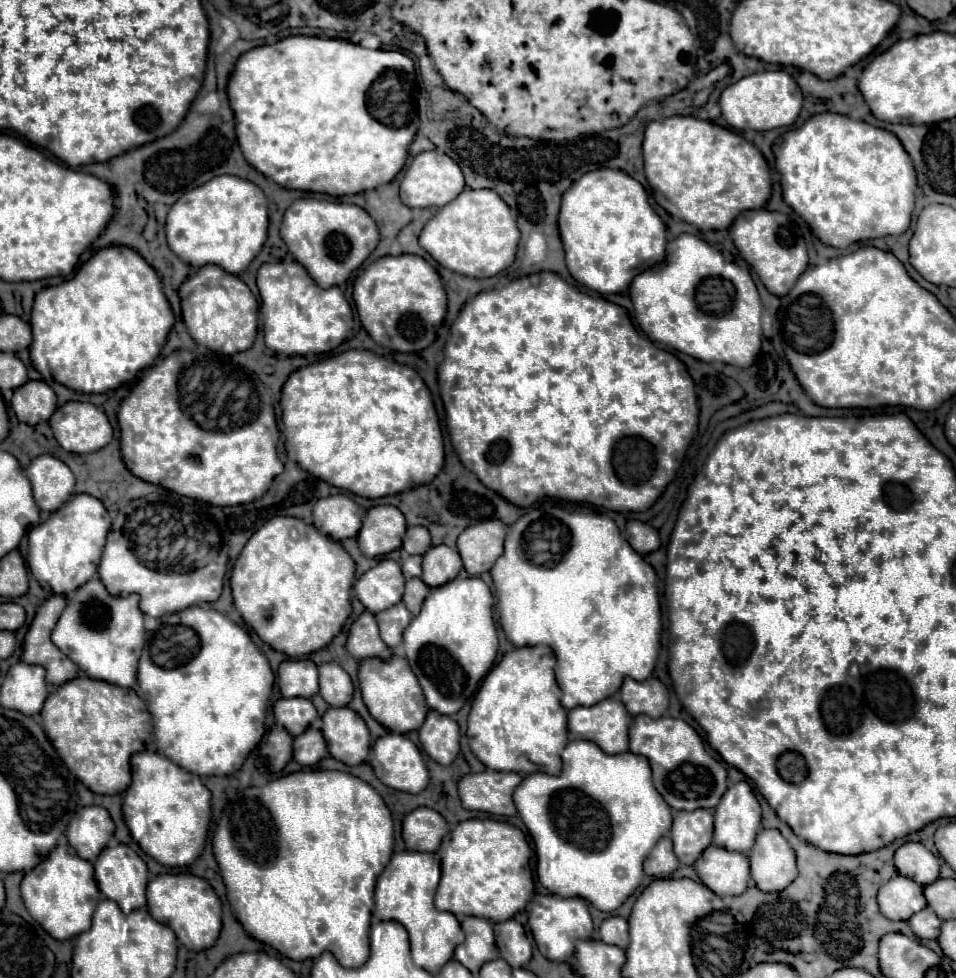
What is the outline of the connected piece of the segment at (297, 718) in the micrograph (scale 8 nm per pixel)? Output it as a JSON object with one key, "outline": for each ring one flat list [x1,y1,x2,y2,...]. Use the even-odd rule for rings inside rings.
{"outline":[[280,698,274,704,274,716,282,728,286,728,292,736,298,736,318,714,314,704,306,698]]}

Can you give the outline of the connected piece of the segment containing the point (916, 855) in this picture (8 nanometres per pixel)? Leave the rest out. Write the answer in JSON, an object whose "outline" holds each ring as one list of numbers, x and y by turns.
{"outline":[[918,842,902,844,894,854,894,864,902,876,908,876,922,886,928,886,940,878,938,858]]}

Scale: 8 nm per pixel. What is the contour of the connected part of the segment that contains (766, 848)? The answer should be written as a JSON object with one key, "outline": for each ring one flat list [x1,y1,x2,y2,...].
{"outline":[[762,830,750,850,752,880,762,892,782,892,796,876,796,856,778,830]]}

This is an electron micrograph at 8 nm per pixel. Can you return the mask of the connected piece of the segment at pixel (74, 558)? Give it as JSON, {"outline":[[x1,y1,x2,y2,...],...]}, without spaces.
{"outline":[[88,494,72,496,60,510,56,510,46,522,30,530,28,542,28,566,32,576,46,592,72,592,86,584,100,564,100,556,110,532,110,516,104,504]]}

